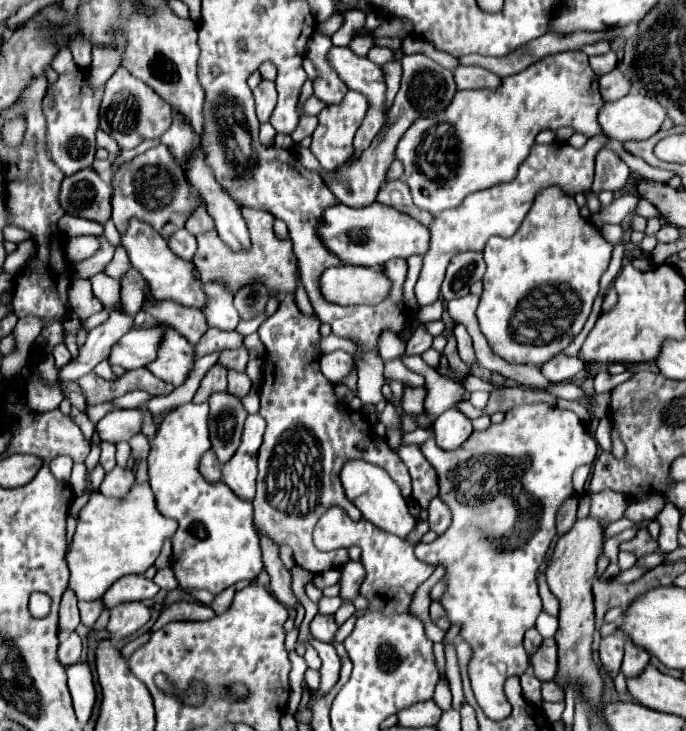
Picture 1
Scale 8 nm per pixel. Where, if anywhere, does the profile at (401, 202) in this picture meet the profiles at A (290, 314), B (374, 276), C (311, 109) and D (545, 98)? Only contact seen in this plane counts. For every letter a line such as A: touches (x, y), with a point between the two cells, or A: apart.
A: apart
B: apart
C: apart
D: touches (413, 200)

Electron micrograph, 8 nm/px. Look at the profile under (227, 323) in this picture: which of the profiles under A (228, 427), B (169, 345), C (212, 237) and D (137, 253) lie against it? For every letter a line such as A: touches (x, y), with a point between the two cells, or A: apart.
A: apart
B: apart
C: touches (221, 285)
D: touches (206, 296)

